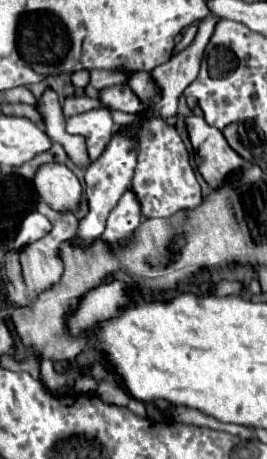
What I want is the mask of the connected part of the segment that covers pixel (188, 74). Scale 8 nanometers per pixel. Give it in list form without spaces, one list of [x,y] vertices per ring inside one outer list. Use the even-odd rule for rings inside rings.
[[[207,17],[203,25],[199,25],[195,41],[187,49],[179,51],[165,65],[159,65],[157,69],[151,71],[153,79],[161,87],[161,99],[153,107],[153,115],[165,119],[177,111],[179,97],[199,75],[199,63],[203,57],[203,49],[209,43],[215,23],[217,23],[215,17]]]

